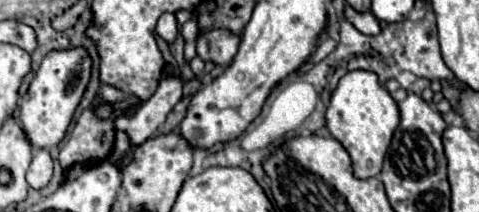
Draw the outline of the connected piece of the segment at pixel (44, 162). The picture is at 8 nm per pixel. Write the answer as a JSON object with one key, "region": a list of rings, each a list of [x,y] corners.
{"region":[[[35,149],[33,161],[27,169],[27,183],[33,189],[41,189],[49,183],[51,175],[53,175],[53,159],[51,159],[49,151],[47,149]]]}

